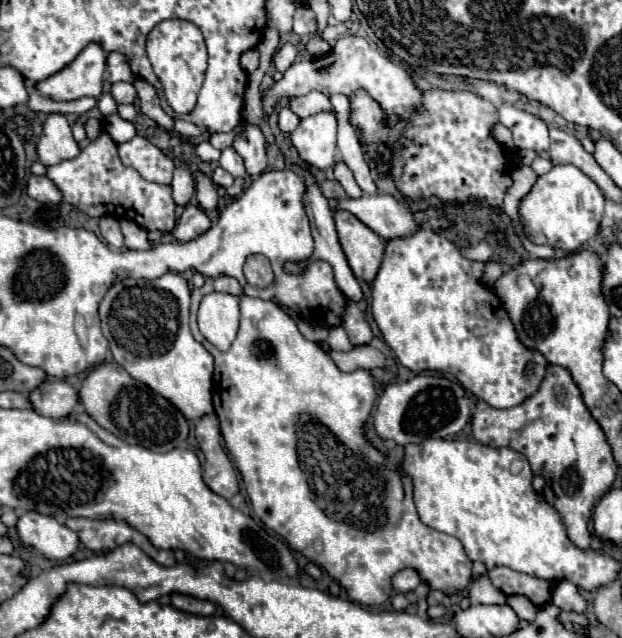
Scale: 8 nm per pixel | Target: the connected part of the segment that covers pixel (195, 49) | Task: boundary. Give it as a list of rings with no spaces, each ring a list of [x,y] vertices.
[[[167,19],[155,25],[147,37],[147,55],[171,109],[181,115],[191,113],[207,71],[207,49],[199,27],[183,19]]]

